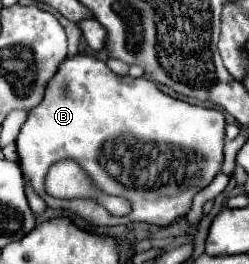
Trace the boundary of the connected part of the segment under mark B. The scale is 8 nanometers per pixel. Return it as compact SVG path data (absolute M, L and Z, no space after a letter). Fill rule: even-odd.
M74 55L66 57L60 63L58 73L54 73L48 81L46 95L42 103L28 113L28 119L24 121L20 135L16 139L16 147L24 175L48 207L72 211L92 225L152 223L164 227L170 225L174 219L184 217L192 205L194 195L206 185L210 185L210 181L220 173L224 159L224 125L224 115L218 109L206 109L174 99L162 93L148 77L118 77L108 69L108 65L102 59L96 59L92 55ZM60 159L78 161L80 167L94 179L94 183L102 187L108 195L120 195L128 199L132 205L130 215L114 217L92 199L50 197L44 191L44 177L48 173L48 165Z

